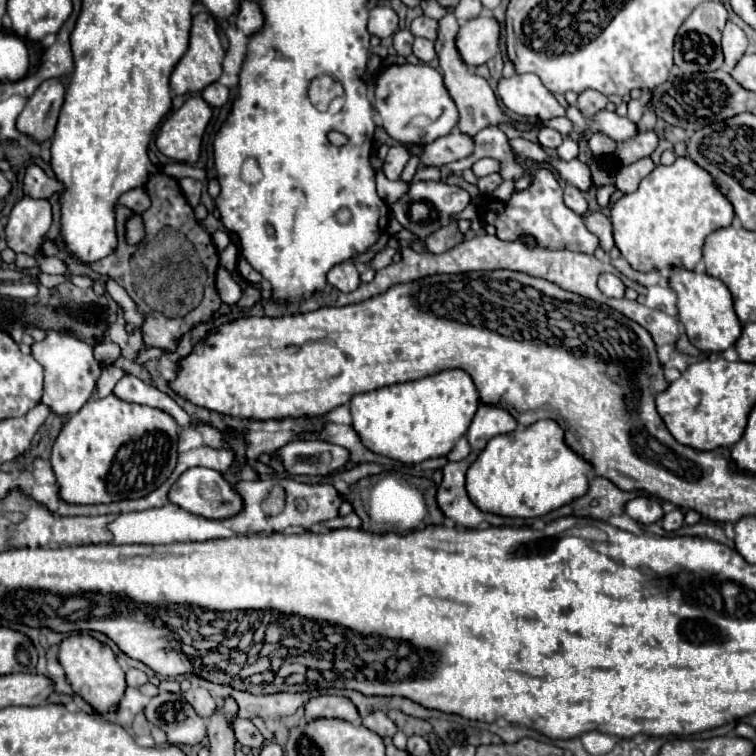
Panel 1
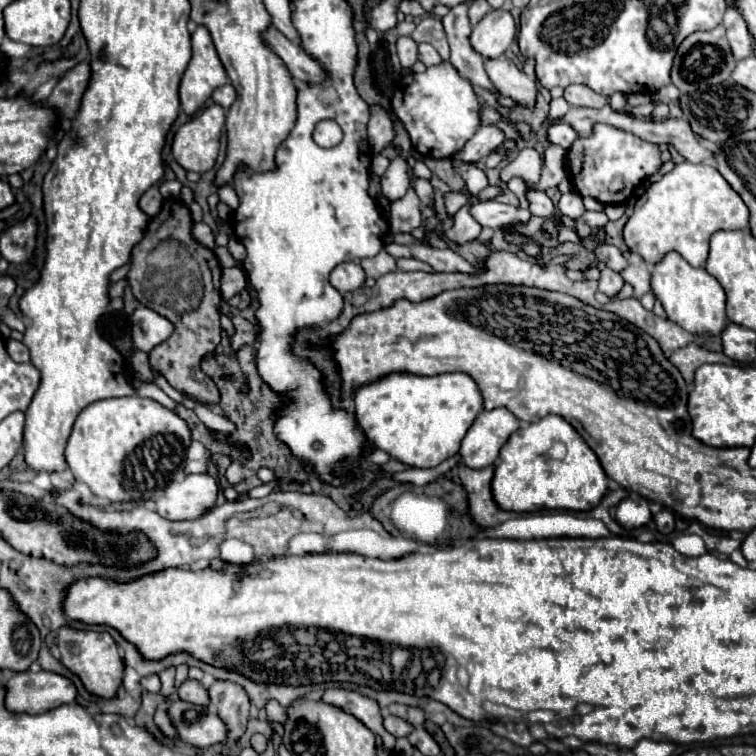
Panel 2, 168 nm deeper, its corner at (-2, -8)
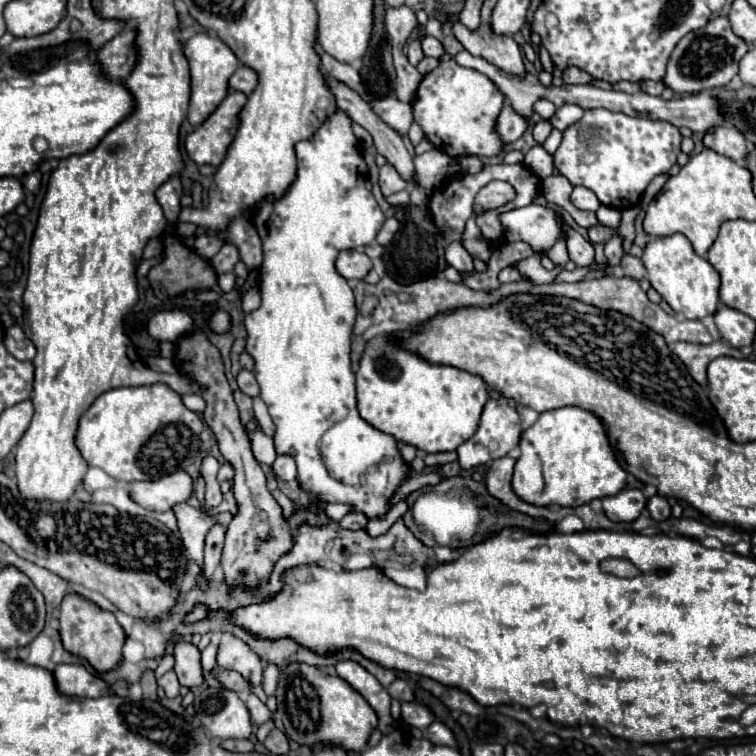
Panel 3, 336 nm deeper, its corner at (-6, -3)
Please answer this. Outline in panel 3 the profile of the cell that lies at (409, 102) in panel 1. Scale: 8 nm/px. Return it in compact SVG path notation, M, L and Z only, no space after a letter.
M445 53L441 65L423 77L415 93L413 109L415 121L423 127L427 139L449 157L495 157L505 149L505 143L497 133L497 117L503 101L503 93L487 75L457 65L455 59Z

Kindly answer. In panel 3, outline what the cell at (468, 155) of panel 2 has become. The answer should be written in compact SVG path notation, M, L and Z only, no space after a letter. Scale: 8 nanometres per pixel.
M505 101L505 107L503 107L501 115L499 115L499 133L501 133L503 141L505 141L505 143L517 141L517 139L525 133L527 127L529 127L529 119L523 117L523 115L519 115L519 113L511 107L511 103Z

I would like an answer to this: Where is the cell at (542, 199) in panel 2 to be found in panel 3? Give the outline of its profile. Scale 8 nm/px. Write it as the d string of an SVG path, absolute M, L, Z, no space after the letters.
M565 225L565 231L567 231L567 249L569 249L569 257L575 265L579 267L589 267L595 263L595 249L593 249L593 243L587 241L585 237L581 237L575 229L567 227Z

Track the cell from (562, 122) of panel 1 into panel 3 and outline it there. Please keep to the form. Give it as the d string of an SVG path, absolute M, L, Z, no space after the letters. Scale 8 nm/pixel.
M719 127L711 133L705 135L703 139L705 147L717 151L719 155L725 155L733 161L745 161L747 155L749 155L749 149L747 149L747 141L743 137L743 133L735 127Z

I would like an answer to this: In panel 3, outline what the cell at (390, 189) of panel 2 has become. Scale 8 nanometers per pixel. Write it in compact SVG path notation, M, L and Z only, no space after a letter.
M383 165L379 169L379 187L381 187L381 193L385 197L389 197L391 193L407 189L407 181L403 181L399 177L399 173L395 173L395 169L391 169L391 165Z

